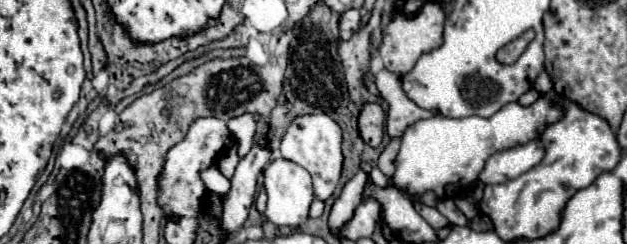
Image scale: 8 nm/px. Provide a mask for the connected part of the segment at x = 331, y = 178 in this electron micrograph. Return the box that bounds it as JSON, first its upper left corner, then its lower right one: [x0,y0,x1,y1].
[279,114,343,200]

